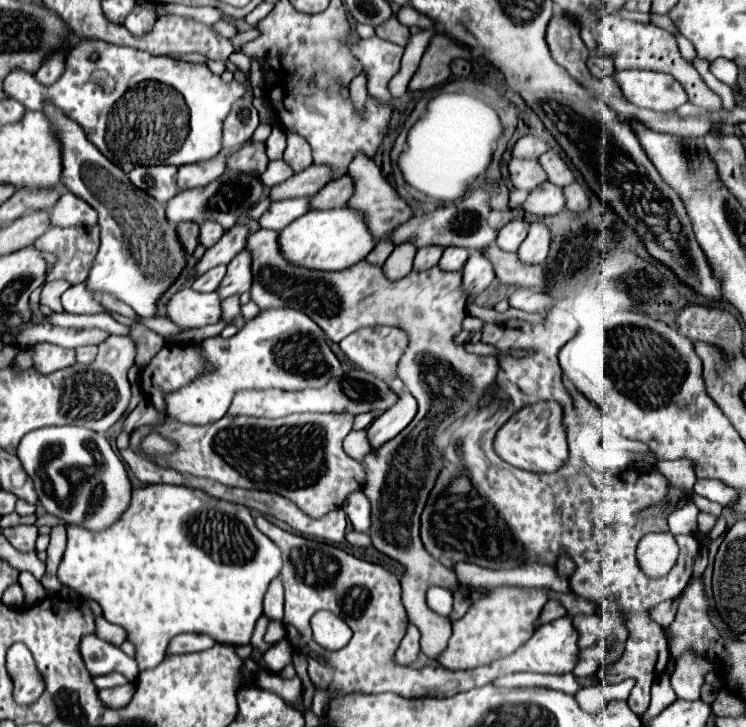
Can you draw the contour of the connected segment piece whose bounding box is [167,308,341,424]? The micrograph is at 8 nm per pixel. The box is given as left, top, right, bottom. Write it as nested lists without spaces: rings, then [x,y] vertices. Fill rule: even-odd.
[[[293,308],[261,310],[235,336],[227,340],[221,336],[207,338],[201,342],[201,348],[215,370],[167,396],[167,414],[185,424],[211,424],[221,420],[239,390],[321,388],[341,368],[327,346],[323,330],[309,316]]]

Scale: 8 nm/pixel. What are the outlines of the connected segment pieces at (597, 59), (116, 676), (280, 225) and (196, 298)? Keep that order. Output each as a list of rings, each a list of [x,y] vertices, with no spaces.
[[[591,56],[587,66],[593,72],[593,76],[597,76],[597,78],[611,78],[617,72],[613,66],[613,60],[609,60],[605,56]]]
[[[111,672],[111,674],[103,674],[103,676],[95,676],[93,682],[95,682],[95,686],[97,686],[99,690],[103,690],[103,688],[113,688],[113,686],[127,684],[129,680],[127,680],[125,676],[121,676],[119,672]]]
[[[289,198],[281,202],[273,202],[269,210],[259,218],[261,228],[277,230],[281,232],[285,226],[289,226],[293,220],[303,216],[305,212],[311,210],[311,198]]]
[[[183,288],[167,304],[169,320],[183,328],[201,328],[221,320],[221,296]]]

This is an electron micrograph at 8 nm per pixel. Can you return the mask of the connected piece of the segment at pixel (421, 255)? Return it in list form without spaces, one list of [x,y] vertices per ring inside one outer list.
[[[425,246],[421,250],[417,250],[417,256],[415,256],[415,270],[427,270],[435,264],[439,264],[441,260],[441,254],[443,254],[443,248],[441,246]]]

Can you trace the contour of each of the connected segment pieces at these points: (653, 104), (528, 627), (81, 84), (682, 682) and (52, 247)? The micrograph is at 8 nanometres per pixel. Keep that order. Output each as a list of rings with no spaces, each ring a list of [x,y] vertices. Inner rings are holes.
[[[623,70],[617,72],[617,82],[625,98],[639,108],[673,112],[687,102],[683,86],[671,74],[649,70]]]
[[[519,586],[493,588],[493,594],[477,600],[477,604],[473,604],[461,620],[453,622],[453,636],[441,656],[437,656],[437,662],[449,670],[471,670],[513,654],[521,644],[531,638],[535,630],[535,620],[539,618],[547,602],[545,592],[547,590],[543,588]]]
[[[77,40],[65,58],[63,76],[51,86],[39,84],[33,72],[13,70],[3,80],[3,92],[9,98],[19,100],[27,110],[43,110],[45,104],[53,104],[71,120],[75,120],[87,134],[87,138],[123,172],[131,172],[135,166],[173,164],[185,166],[203,160],[211,160],[221,152],[221,124],[229,114],[235,100],[245,96],[245,86],[237,80],[223,82],[213,74],[207,64],[177,62],[167,56],[153,56],[127,46],[115,46],[101,40]],[[97,52],[99,60],[91,62],[89,54]]]
[[[685,652],[675,660],[675,672],[671,676],[671,686],[679,698],[697,700],[705,674],[717,672],[717,666],[705,662],[697,652]]]
[[[75,226],[75,228],[49,228],[35,248],[57,254],[55,268],[47,274],[47,280],[67,280],[69,284],[85,282],[93,258],[99,248],[99,226]]]

